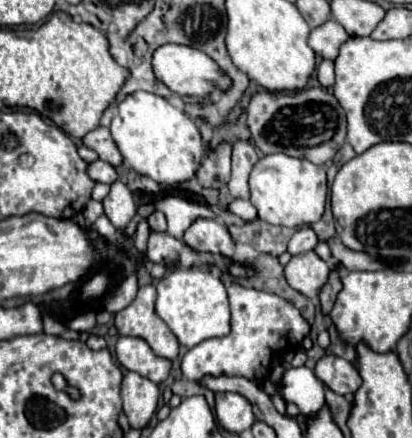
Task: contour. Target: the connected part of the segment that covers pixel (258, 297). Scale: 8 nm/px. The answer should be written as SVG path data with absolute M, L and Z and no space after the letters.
M232 283L228 287L230 311L232 311L232 331L224 337L212 337L196 347L192 347L182 357L182 373L186 379L196 381L202 375L242 375L258 385L270 375L272 361L280 353L296 351L306 335L310 335L310 323L302 317L298 307L274 293L256 291L252 287L242 287Z

